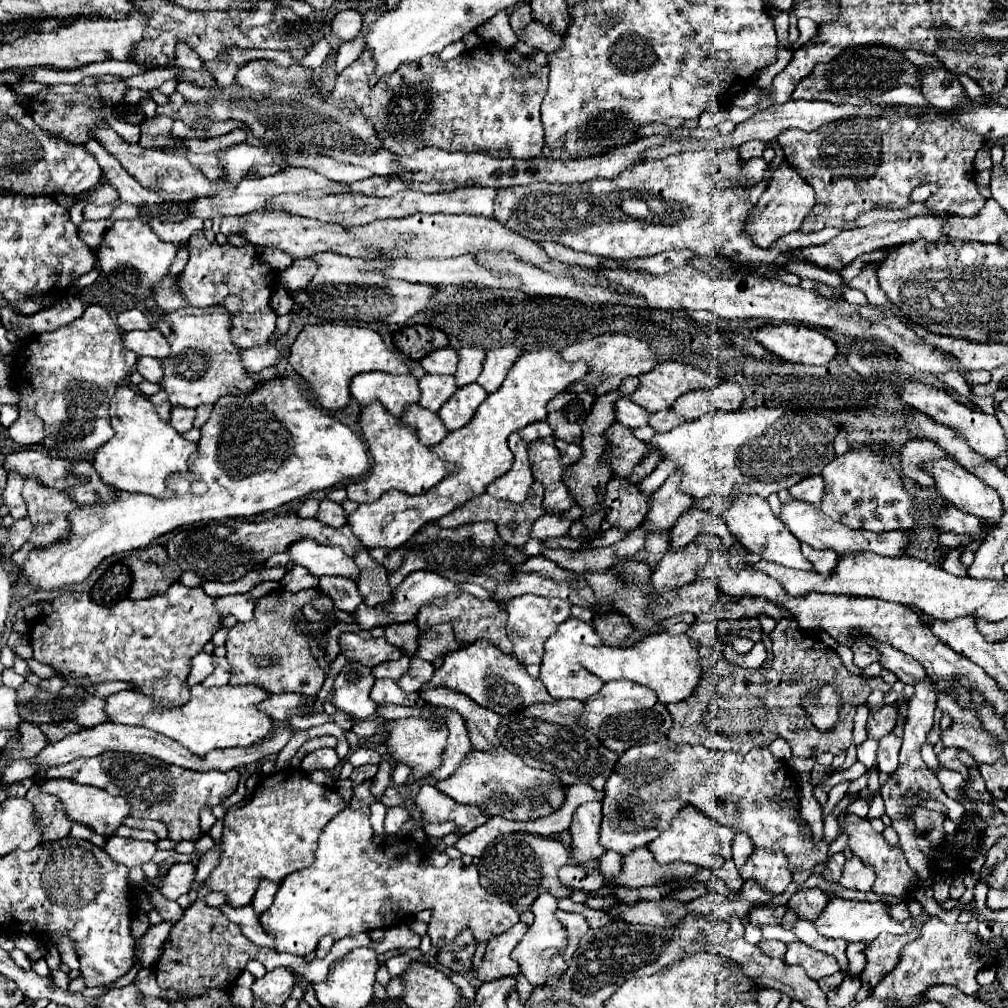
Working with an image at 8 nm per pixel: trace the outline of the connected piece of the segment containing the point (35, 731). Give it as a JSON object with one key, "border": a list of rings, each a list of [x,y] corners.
{"border":[[[21,721],[19,723],[19,733],[21,733],[21,745],[15,751],[15,757],[33,757],[43,749],[43,745],[47,745],[39,725],[35,725],[35,723]]]}

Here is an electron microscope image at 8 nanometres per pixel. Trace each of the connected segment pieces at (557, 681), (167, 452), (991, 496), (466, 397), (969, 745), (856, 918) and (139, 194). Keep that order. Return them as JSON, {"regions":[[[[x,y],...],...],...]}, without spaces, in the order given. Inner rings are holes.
{"regions":[[[[569,617],[569,621],[559,625],[557,631],[545,641],[545,655],[541,661],[539,679],[543,681],[543,685],[547,687],[547,691],[553,699],[587,701],[591,695],[599,693],[599,689],[603,687],[603,681],[599,677],[595,677],[581,663],[577,663],[575,651],[579,651],[581,645],[601,645],[601,637],[595,633],[595,629],[589,623],[575,619],[575,617]]],[[[119,387],[111,399],[111,427],[115,429],[115,437],[97,449],[93,459],[103,481],[115,485],[119,491],[145,493],[161,499],[173,497],[175,493],[167,487],[167,477],[171,473],[188,471],[188,460],[192,453],[197,453],[197,443],[183,439],[181,433],[159,417],[149,397],[129,387]]],[[[939,459],[939,461],[935,461],[933,465],[925,465],[923,469],[929,471],[929,473],[935,477],[935,487],[937,487],[937,491],[939,491],[947,501],[951,501],[957,509],[961,509],[961,511],[965,511],[965,513],[969,513],[969,515],[975,515],[975,517],[979,517],[979,519],[985,519],[985,521],[995,521],[995,523],[999,523],[999,519],[1003,517],[1005,511],[1003,511],[1003,503],[1001,503],[999,493],[997,493],[993,487],[989,487],[985,481],[981,481],[977,475],[969,473],[967,469],[963,469],[961,465],[951,463],[951,461],[947,461],[947,459]]],[[[477,383],[459,387],[455,395],[439,409],[439,417],[443,419],[449,431],[461,429],[471,421],[471,417],[475,415],[477,407],[483,403],[485,397],[487,397],[487,391]]],[[[939,693],[935,707],[941,713],[951,715],[951,723],[947,729],[941,729],[941,743],[945,747],[963,747],[967,749],[977,763],[995,761],[1001,755],[1001,749],[989,739],[987,731],[981,727],[979,717],[973,711],[961,709],[953,697],[947,693]]],[[[835,897],[827,903],[827,907],[823,909],[823,913],[819,915],[819,919],[815,921],[815,927],[819,931],[819,935],[829,937],[829,939],[845,939],[845,941],[863,941],[863,943],[873,943],[875,935],[879,933],[887,933],[887,931],[899,931],[901,929],[901,921],[893,921],[891,915],[891,905],[885,901],[855,901],[855,899],[841,899]]],[[[87,141],[85,143],[87,151],[95,155],[97,163],[101,165],[103,169],[103,175],[107,179],[107,183],[111,183],[117,191],[119,191],[119,197],[123,203],[133,203],[135,201],[155,201],[155,195],[151,191],[147,191],[145,187],[141,187],[123,167],[121,163],[109,155],[97,141]]]]}

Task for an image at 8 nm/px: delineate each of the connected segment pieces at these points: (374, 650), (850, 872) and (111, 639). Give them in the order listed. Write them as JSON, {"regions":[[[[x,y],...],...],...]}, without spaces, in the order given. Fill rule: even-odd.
{"regions":[[[[343,633],[341,635],[341,651],[345,653],[347,659],[357,659],[369,667],[375,667],[383,661],[399,659],[403,655],[403,651],[399,647],[391,645],[385,637],[365,639],[357,633]]],[[[853,857],[853,859],[847,861],[843,877],[839,879],[839,885],[849,887],[849,889],[857,889],[857,891],[867,887],[871,891],[873,881],[875,881],[875,871],[871,867],[867,867],[867,865],[863,865],[863,861],[859,857]],[[863,869],[867,869],[865,877],[863,877]]],[[[265,581],[256,585],[248,593],[213,599],[201,587],[185,587],[181,583],[175,583],[171,585],[171,589],[167,589],[161,595],[141,599],[141,601],[125,599],[113,607],[97,605],[85,591],[75,591],[75,593],[65,591],[51,601],[51,613],[31,627],[33,659],[59,669],[63,675],[77,677],[79,681],[91,681],[91,683],[109,681],[109,679],[133,681],[139,687],[137,691],[153,695],[155,701],[161,703],[163,707],[183,705],[187,703],[187,697],[189,697],[187,675],[191,669],[191,659],[197,653],[201,653],[203,647],[211,641],[215,631],[221,627],[221,619],[225,615],[235,615],[243,623],[251,621],[253,607],[258,599],[280,588],[279,581]]]]}

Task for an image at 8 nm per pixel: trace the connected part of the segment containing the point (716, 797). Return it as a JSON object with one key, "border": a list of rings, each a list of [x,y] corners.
{"border":[[[669,739],[627,749],[607,779],[603,797],[603,821],[599,845],[621,857],[633,849],[649,845],[671,817],[683,805],[695,805],[711,819],[751,837],[755,847],[783,849],[791,861],[791,869],[811,869],[821,863],[827,845],[813,845],[811,837],[803,837],[799,829],[799,785],[789,779],[785,763],[775,761],[769,749],[753,749],[747,755],[711,751],[703,745],[677,745]]]}

